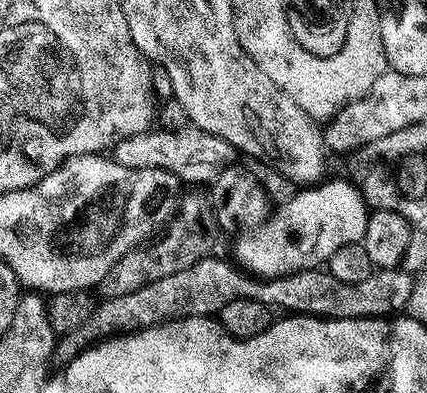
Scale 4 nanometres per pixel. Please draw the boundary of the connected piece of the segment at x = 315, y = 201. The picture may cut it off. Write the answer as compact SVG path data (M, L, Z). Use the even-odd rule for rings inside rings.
M331 178L307 188L297 189L296 195L284 206L276 206L274 213L262 225L255 226L253 230L241 233L237 237L240 239L236 242L235 261L249 275L259 276L261 279L281 278L283 274L293 274L299 270L315 270L323 267L328 258L338 252L338 248L363 239L370 213L364 197L351 181L344 179L343 182L340 178Z

